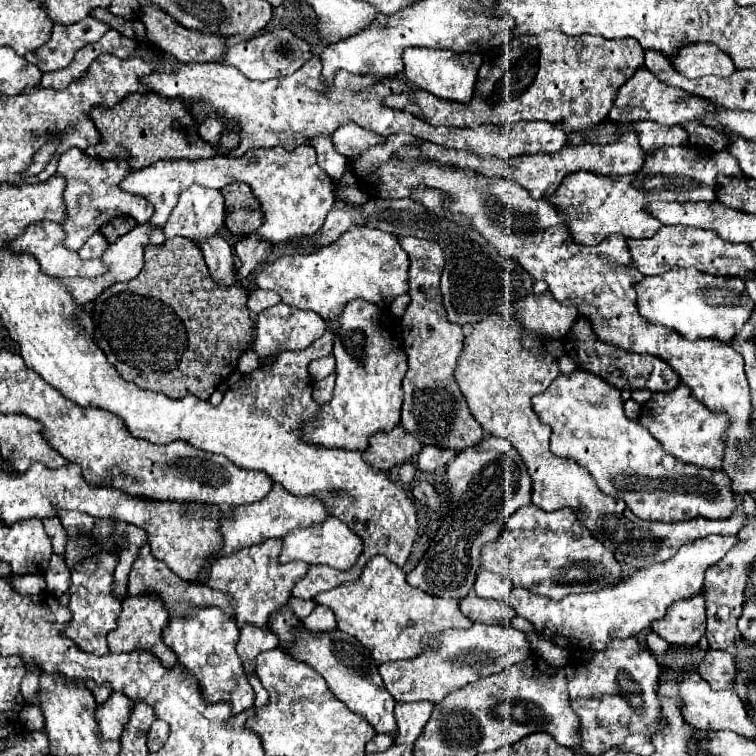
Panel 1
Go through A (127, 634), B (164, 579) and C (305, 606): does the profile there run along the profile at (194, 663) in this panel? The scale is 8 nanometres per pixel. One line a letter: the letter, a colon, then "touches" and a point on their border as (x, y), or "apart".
A: touches (165, 643)
B: touches (202, 608)
C: apart

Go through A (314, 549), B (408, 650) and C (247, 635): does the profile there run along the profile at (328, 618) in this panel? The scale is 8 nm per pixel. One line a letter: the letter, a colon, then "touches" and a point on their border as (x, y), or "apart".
A: apart
B: touches (332, 611)
C: apart

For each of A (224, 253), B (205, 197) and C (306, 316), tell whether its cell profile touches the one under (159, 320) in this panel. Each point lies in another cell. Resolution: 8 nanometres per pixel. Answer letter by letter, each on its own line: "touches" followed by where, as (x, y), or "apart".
A: touches (208, 268)
B: touches (182, 237)
C: touches (253, 332)

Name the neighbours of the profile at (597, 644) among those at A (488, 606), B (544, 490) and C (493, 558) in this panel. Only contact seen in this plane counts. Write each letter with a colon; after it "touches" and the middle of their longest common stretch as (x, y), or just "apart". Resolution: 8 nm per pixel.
A: touches (510, 607)
B: touches (683, 545)
C: touches (549, 597)

